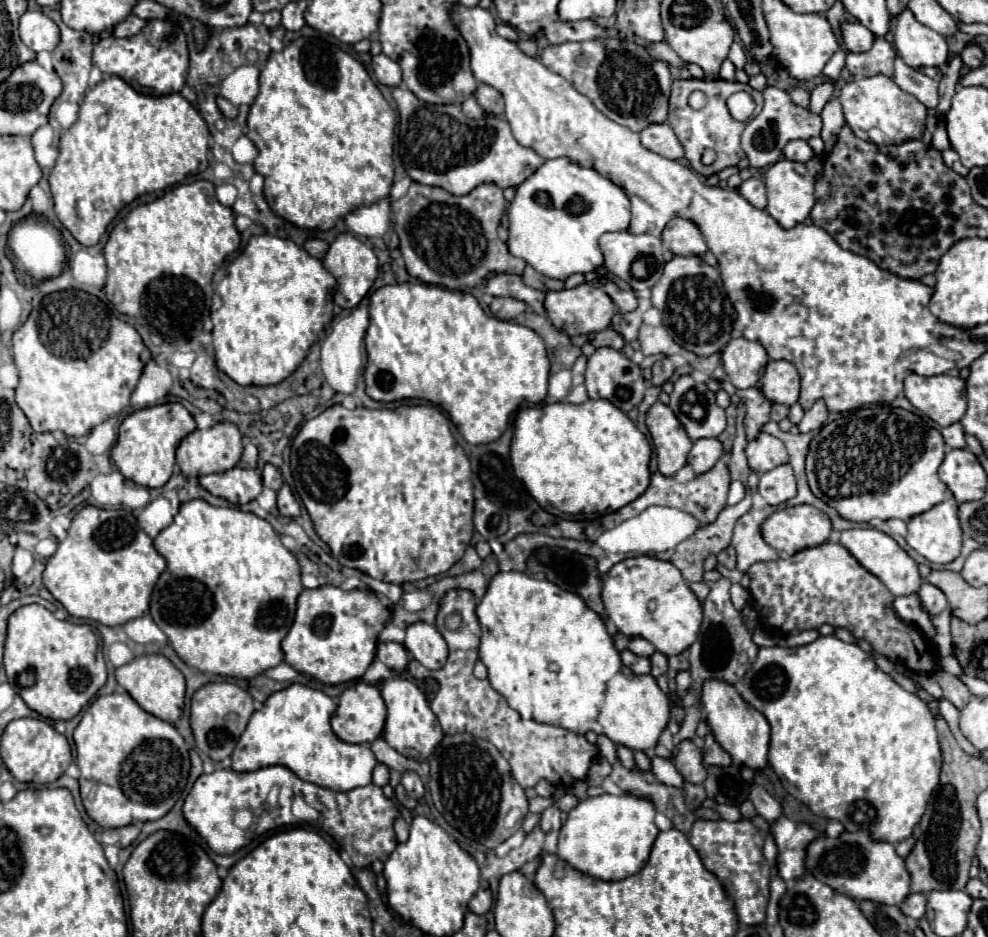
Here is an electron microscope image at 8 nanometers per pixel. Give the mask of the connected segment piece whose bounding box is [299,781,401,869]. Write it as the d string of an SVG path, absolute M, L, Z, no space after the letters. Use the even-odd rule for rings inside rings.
M301 781L299 793L309 805L313 805L323 817L323 831L329 833L343 851L349 853L355 867L369 867L373 861L387 861L391 851L397 847L393 821L401 817L399 807L387 799L377 785L357 787L351 791L331 791L307 781Z

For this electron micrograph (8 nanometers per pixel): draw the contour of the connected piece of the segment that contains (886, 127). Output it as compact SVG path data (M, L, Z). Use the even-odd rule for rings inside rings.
M873 75L873 77L865 77L865 79L855 79L851 83L847 83L841 89L839 95L839 103L843 107L843 115L847 125L853 129L853 133L859 139L867 139L873 141L877 139L879 145L901 145L903 141L911 141L911 139L921 139L923 131L925 131L925 121L927 121L927 107L923 103L919 103L915 97L903 93L895 81L887 75Z

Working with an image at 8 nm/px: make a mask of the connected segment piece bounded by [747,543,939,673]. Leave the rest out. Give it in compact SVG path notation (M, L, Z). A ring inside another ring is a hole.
M823 543L803 549L787 559L763 561L749 567L749 593L759 619L785 635L795 635L821 625L845 627L855 639L867 641L877 653L899 663L913 673L933 673L937 669L937 651L931 639L919 635L893 609L891 591L841 545Z

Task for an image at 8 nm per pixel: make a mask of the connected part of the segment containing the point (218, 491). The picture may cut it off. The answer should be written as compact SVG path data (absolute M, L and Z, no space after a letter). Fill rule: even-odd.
M233 467L225 473L213 473L199 479L201 487L209 493L227 499L233 505L243 505L253 501L263 491L261 475L253 469Z

